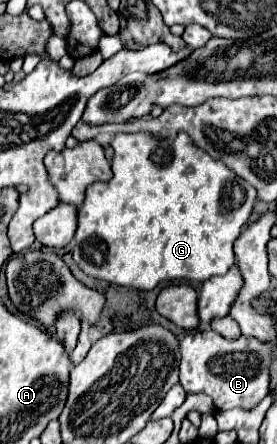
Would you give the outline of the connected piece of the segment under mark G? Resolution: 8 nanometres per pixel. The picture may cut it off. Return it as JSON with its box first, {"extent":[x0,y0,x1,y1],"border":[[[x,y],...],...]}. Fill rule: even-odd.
{"extent":[72,133,256,291],"border":[[[116,133],[110,147],[114,149],[114,177],[110,181],[92,183],[78,209],[76,245],[72,251],[76,265],[90,277],[122,287],[136,287],[140,291],[150,291],[158,283],[172,279],[202,283],[214,275],[226,275],[234,265],[234,241],[252,213],[256,189],[232,175],[224,163],[196,149],[184,133],[174,141],[158,141],[148,133]],[[92,247],[98,249],[102,263],[92,263],[92,253],[88,253]]]}

